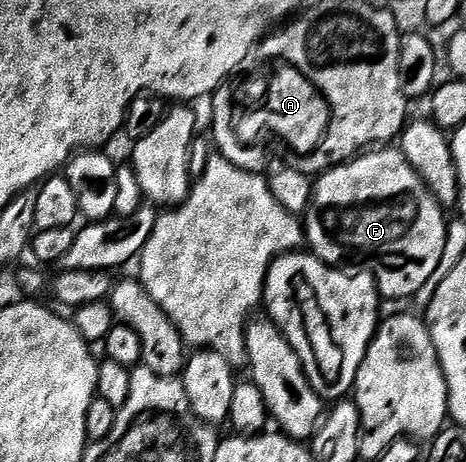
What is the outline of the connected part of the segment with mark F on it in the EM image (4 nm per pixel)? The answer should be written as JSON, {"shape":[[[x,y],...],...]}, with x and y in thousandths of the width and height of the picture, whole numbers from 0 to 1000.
{"shape":[[[803,320],[680,379],[665,446],[652,465],[652,515],[663,548],[689,567],[727,580],[792,584],[811,608],[811,634],[822,647],[880,649],[895,628],[918,615],[918,597],[936,589],[936,571],[944,571],[944,554],[953,554],[957,463],[858,323]]]}

